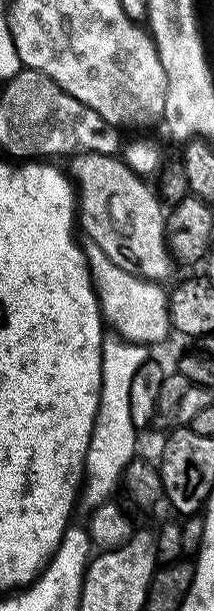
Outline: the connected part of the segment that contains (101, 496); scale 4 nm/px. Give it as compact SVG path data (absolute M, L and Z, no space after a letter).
M116 333L110 336L110 339L108 336L101 341L101 396L85 458L83 503L89 509L102 506L114 498L117 487L119 491L122 486L126 469L138 454L139 429L131 421L131 381L135 373L139 373L139 365L145 363L147 352L142 344L131 343Z

